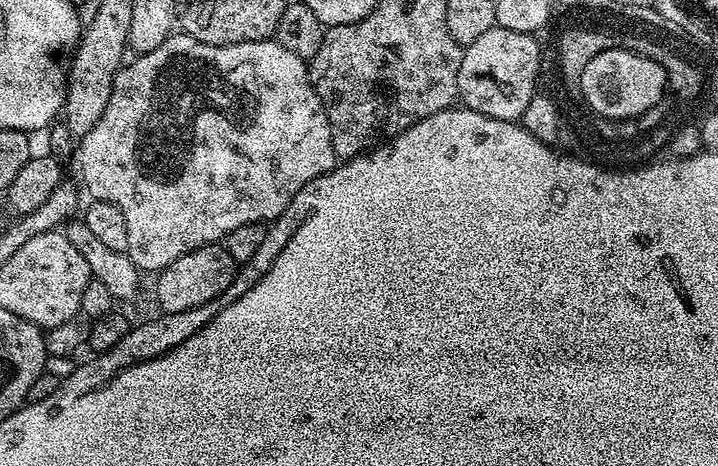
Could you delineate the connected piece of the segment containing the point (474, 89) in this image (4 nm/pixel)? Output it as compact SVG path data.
M498 27L486 30L460 54L458 86L463 107L490 118L519 121L535 92L540 62L539 42L533 33Z

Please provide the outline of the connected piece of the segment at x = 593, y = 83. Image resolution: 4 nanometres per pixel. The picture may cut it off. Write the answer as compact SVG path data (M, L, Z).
M622 48L603 50L595 54L581 74L581 92L589 109L613 122L635 121L652 108L660 99L665 99L666 88L661 66L651 64L639 57L630 56Z

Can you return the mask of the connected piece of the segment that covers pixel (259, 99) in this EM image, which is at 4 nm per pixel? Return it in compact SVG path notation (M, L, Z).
M173 34L162 42L162 46L139 53L132 59L136 60L129 59L117 73L110 102L97 124L78 140L80 149L76 152L76 160L80 163L80 176L88 187L89 197L114 202L114 206L122 210L126 217L127 256L141 273L159 274L163 268L170 266L170 262L182 258L182 254L190 254L190 250L198 250L207 244L221 243L224 236L230 234L230 230L238 230L238 226L267 225L281 219L285 215L283 212L293 207L306 182L336 167L338 161L334 154L334 142L330 142L330 122L312 84L309 65L298 58L298 54L290 54L290 50L277 44L275 39L214 46L198 42L192 36Z

